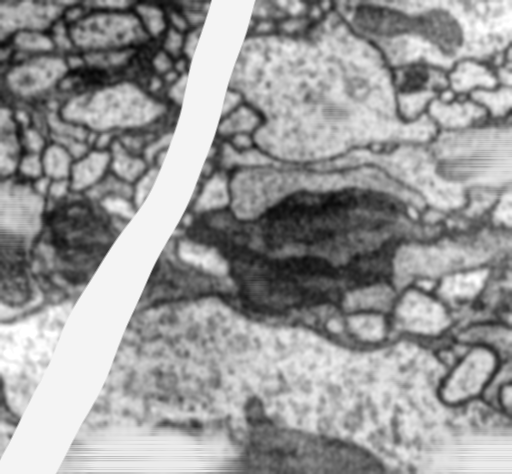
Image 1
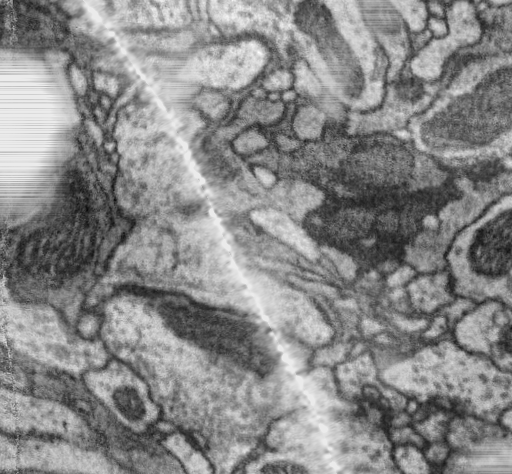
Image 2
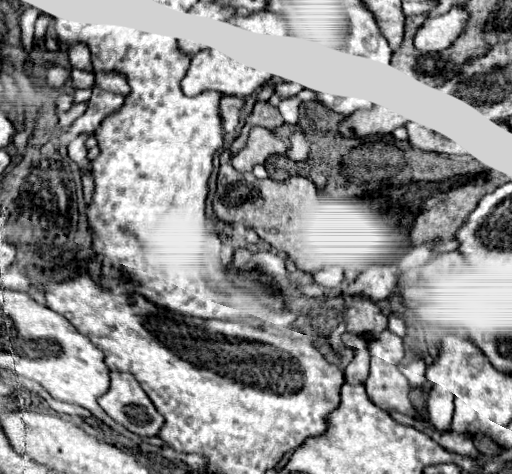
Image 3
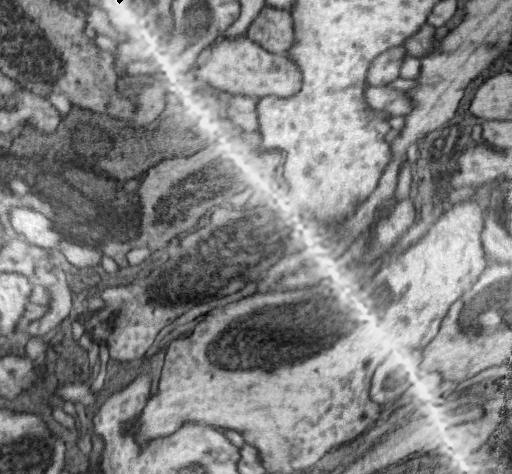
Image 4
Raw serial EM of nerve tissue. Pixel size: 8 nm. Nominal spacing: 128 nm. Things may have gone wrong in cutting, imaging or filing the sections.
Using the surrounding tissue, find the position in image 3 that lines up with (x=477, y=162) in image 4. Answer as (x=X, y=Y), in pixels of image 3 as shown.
(x=13, y=183)

